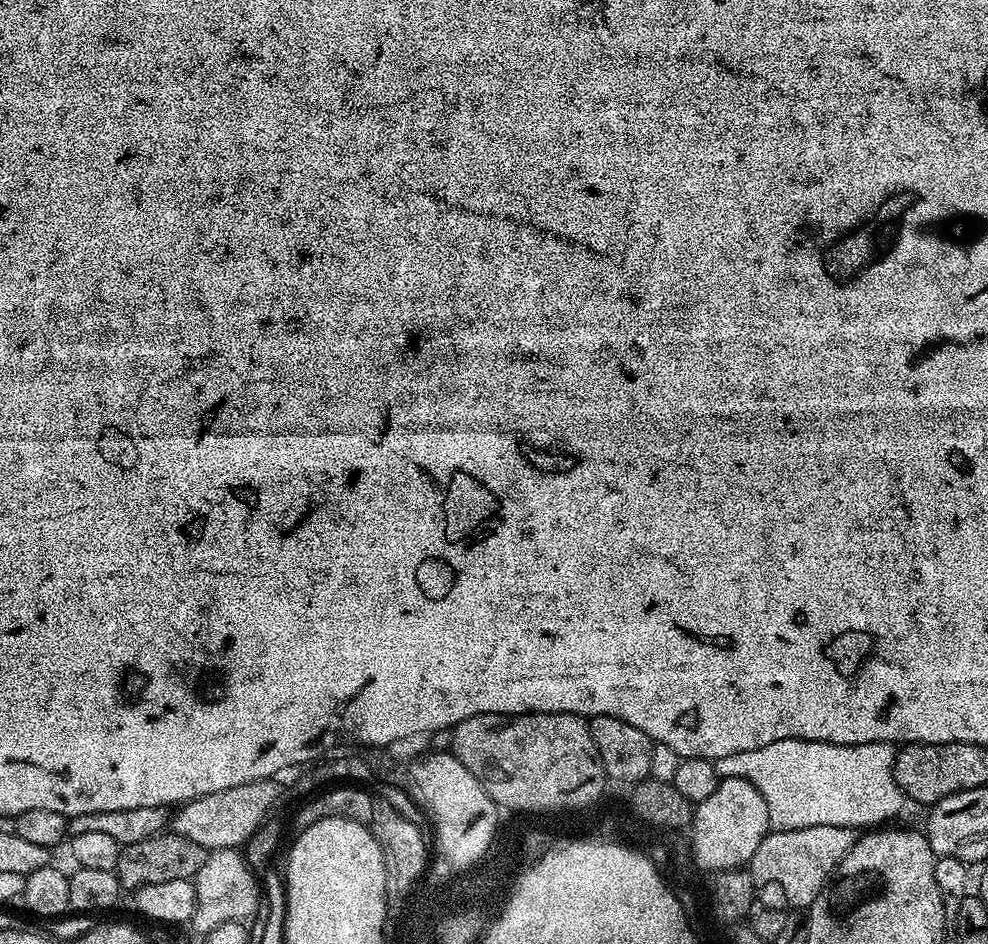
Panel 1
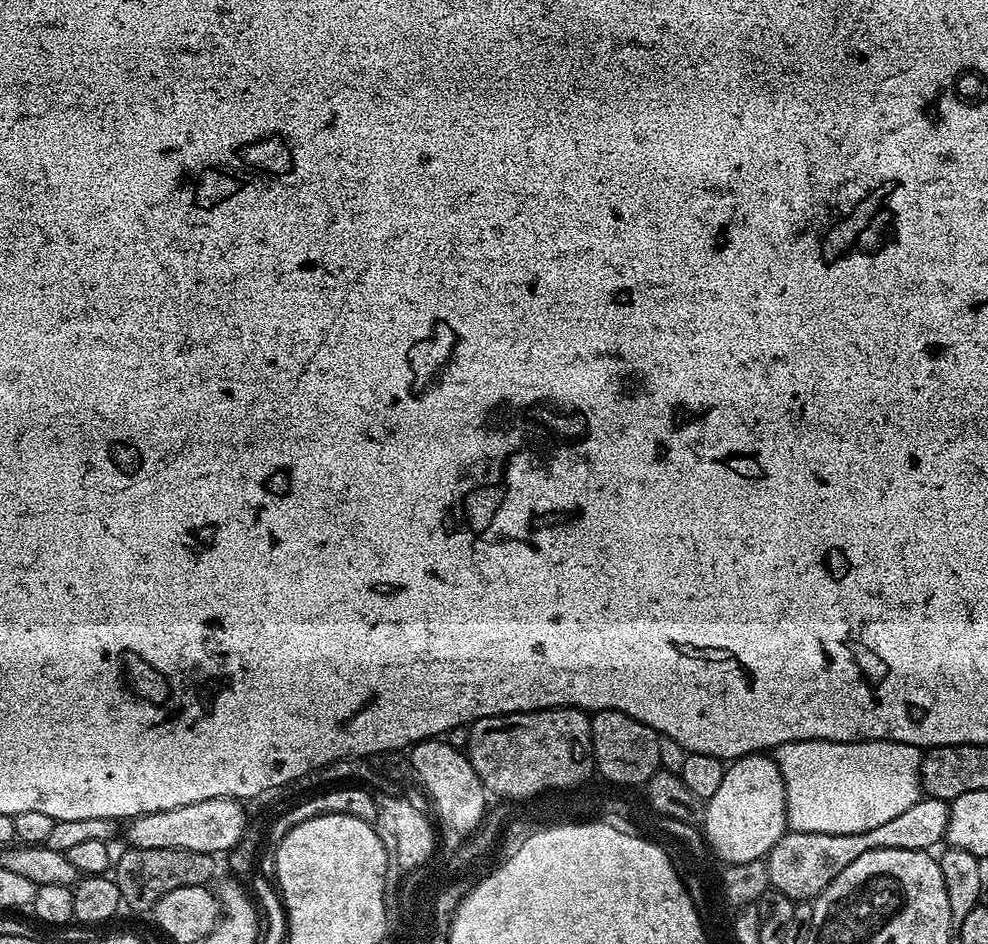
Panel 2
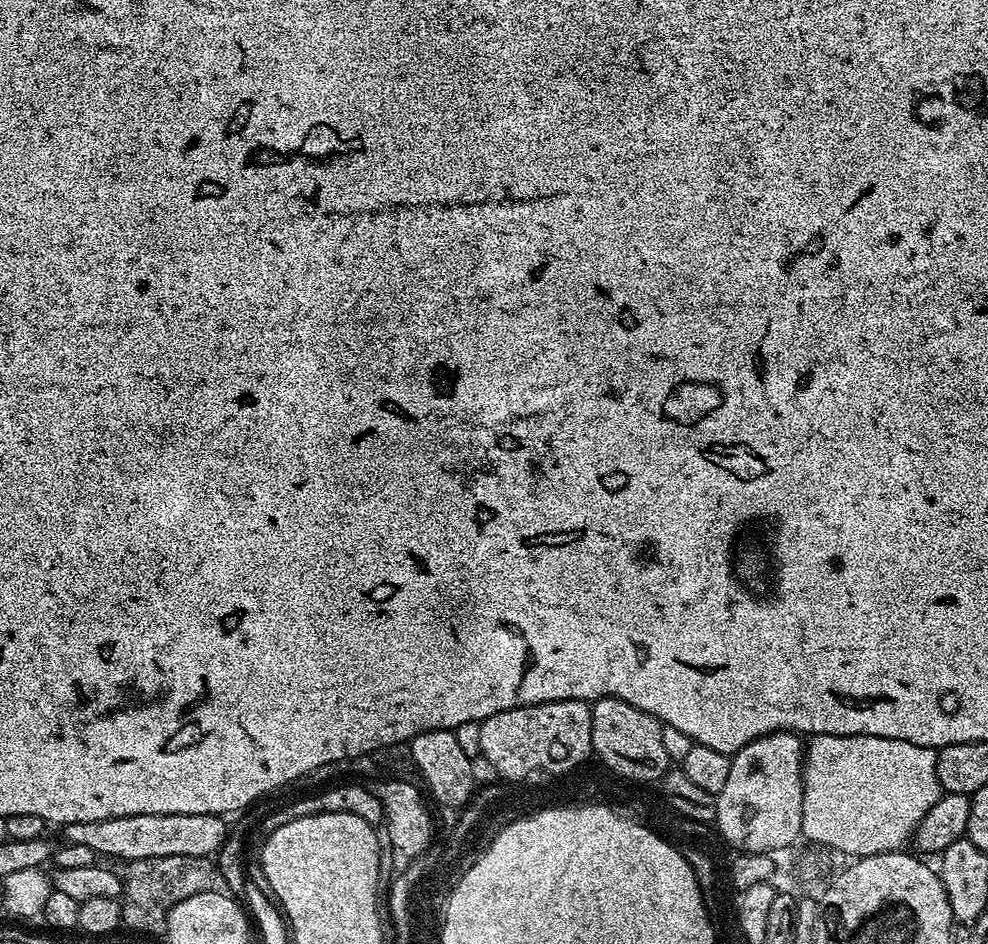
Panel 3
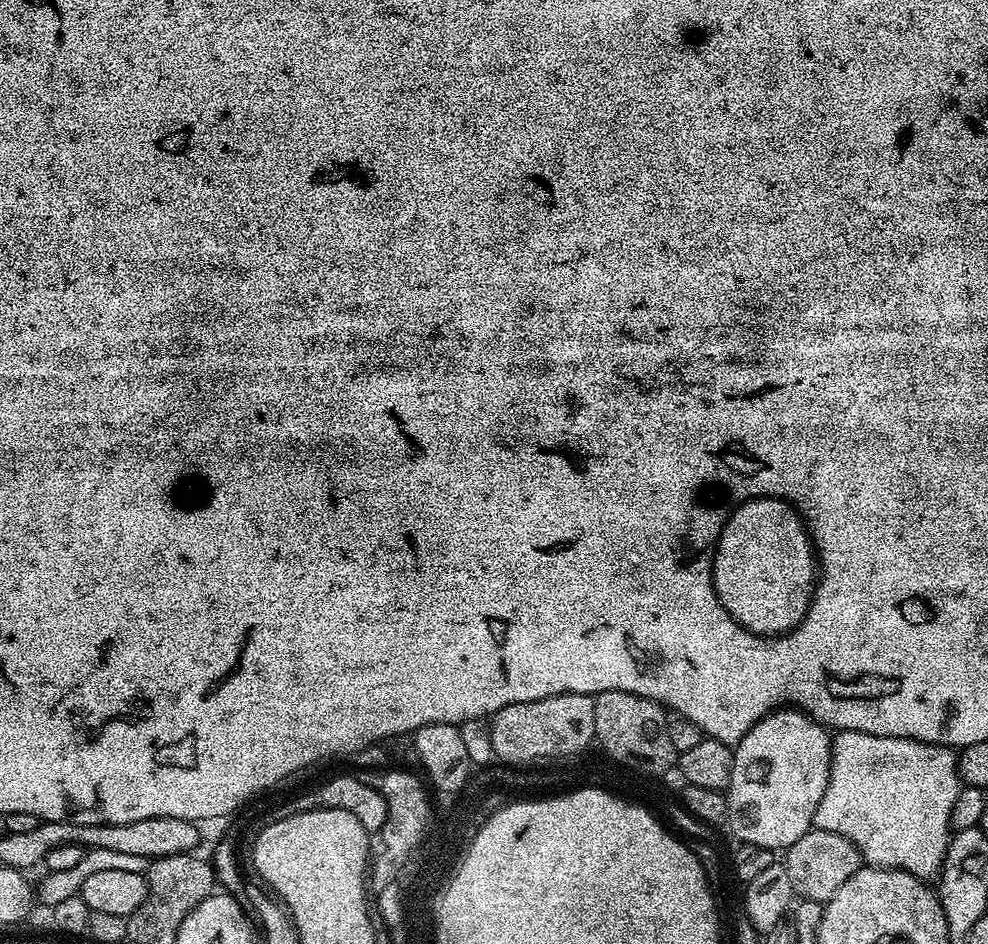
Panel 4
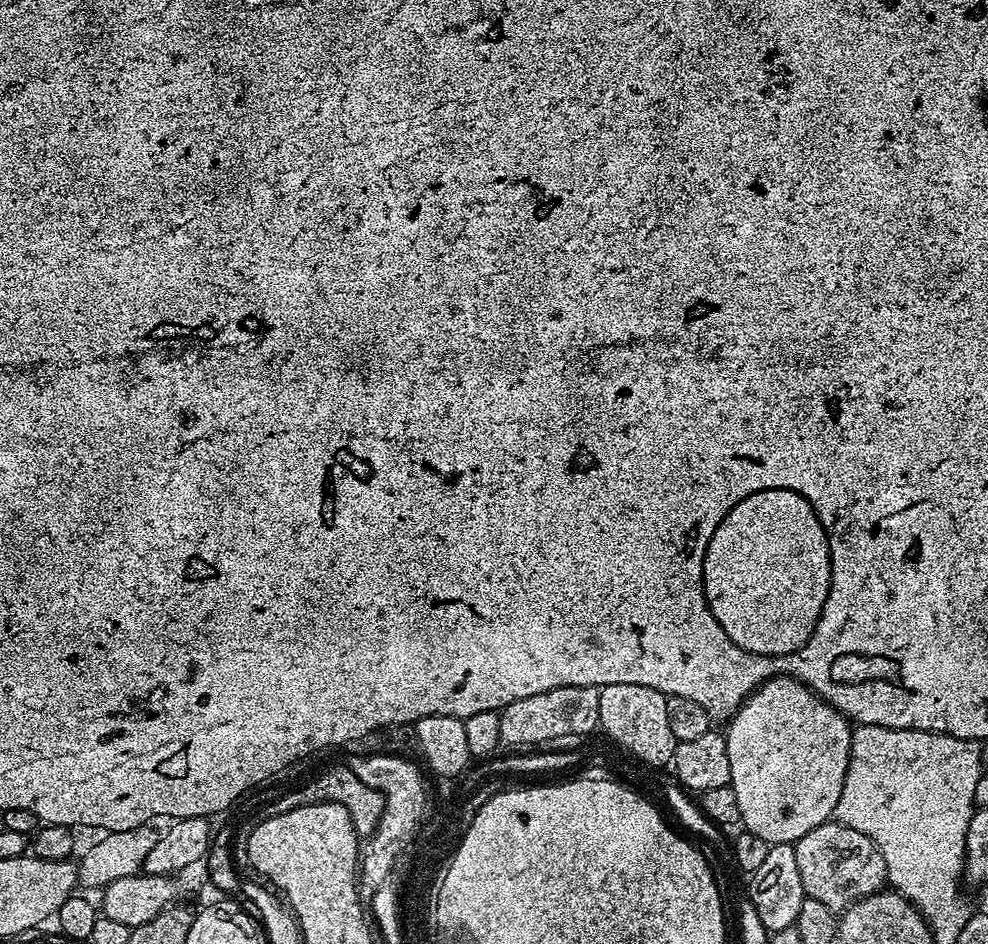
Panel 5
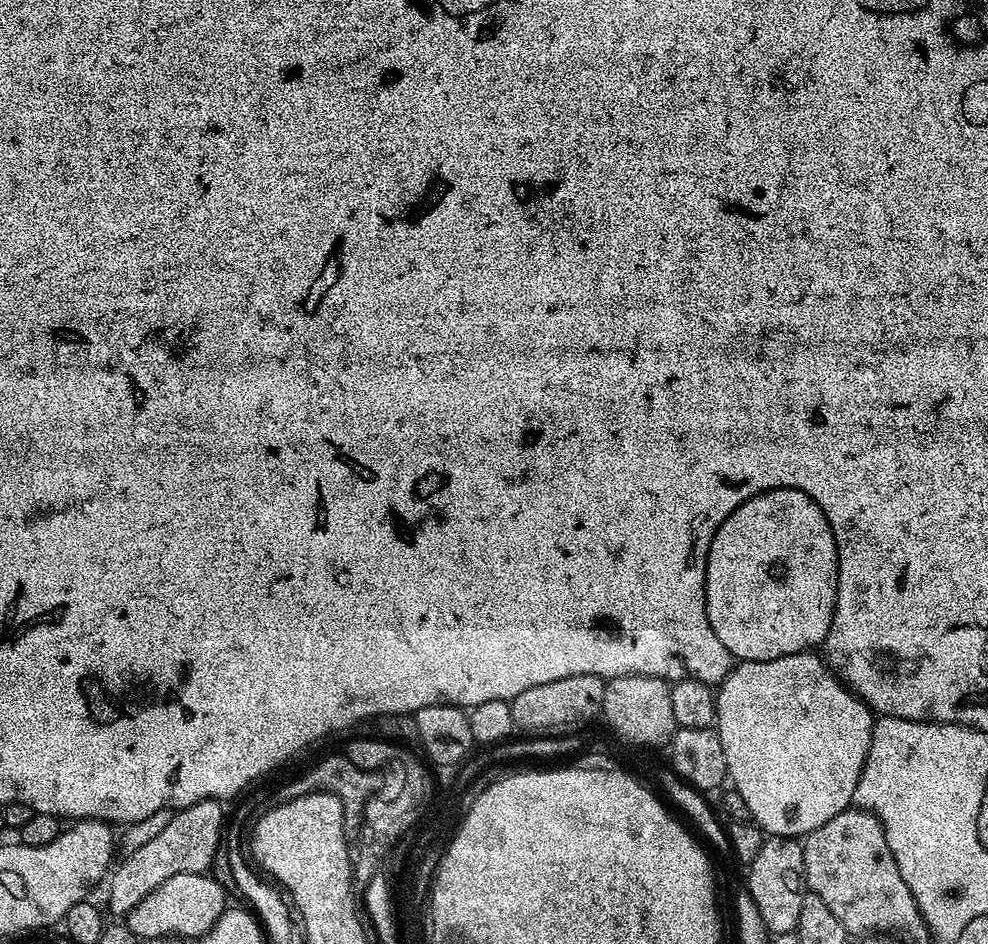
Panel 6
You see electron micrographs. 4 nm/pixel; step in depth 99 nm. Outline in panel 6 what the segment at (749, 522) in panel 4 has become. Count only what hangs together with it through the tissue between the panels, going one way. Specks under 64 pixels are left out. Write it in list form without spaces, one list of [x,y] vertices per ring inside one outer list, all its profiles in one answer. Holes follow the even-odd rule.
[[[775,488],[762,492],[752,499],[736,507],[718,526],[714,538],[710,542],[710,550],[706,558],[706,614],[710,618],[710,626],[714,634],[718,634],[718,642],[726,646],[726,650],[737,661],[770,662],[774,658],[786,658],[786,654],[811,652],[819,649],[828,636],[828,631],[836,609],[838,594],[838,550],[834,542],[834,534],[830,530],[830,522],[822,512],[821,507],[809,495],[803,494],[797,488]],[[776,567],[780,567],[781,576],[776,576]]]

